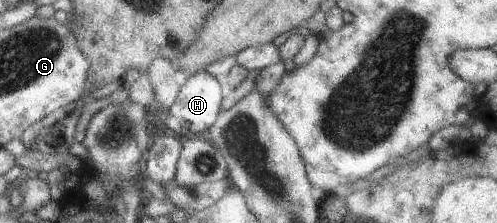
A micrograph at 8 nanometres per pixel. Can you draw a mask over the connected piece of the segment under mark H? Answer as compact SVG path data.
M206 71L194 73L180 88L174 103L169 107L166 126L187 136L206 131L221 112L220 104L226 91L222 78L213 77Z

